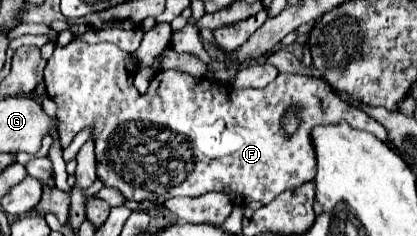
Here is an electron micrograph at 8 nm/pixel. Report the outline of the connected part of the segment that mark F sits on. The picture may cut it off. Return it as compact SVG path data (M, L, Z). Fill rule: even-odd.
M72 40L68 46L56 48L54 54L50 56L50 60L46 62L46 68L44 68L44 80L48 82L48 96L52 96L52 100L58 106L58 122L60 122L58 132L60 132L60 144L62 144L62 148L68 148L68 144L74 140L74 136L82 128L90 126L92 128L90 138L94 140L94 152L96 152L96 174L98 174L98 178L102 180L104 186L118 190L126 200L138 200L138 202L140 200L154 200L158 204L164 204L166 200L170 200L174 196L198 198L198 196L208 194L208 192L224 192L224 194L230 196L230 200L236 206L244 206L250 200L260 200L260 202L268 204L280 192L294 190L294 188L302 186L304 182L310 182L316 176L316 154L312 152L312 138L310 138L310 130L314 126L346 120L352 128L366 130L366 132L370 132L376 138L380 138L380 140L386 142L386 134L384 134L384 128L380 124L372 122L372 118L368 118L362 110L352 110L352 106L348 106L346 102L340 102L340 98L336 98L334 90L324 80L318 80L318 78L304 78L304 76L294 76L294 74L278 74L276 80L270 82L264 90L254 90L254 88L236 90L236 88L230 88L230 86L224 86L224 84L208 82L204 76L198 78L198 76L190 76L190 74L180 72L180 70L162 70L162 72L156 72L154 74L148 92L146 94L138 94L138 90L134 86L134 66L130 62L132 62L130 54L124 54L116 44L88 44L84 40ZM292 104L298 104L302 108L300 110L300 128L296 130L296 134L292 138L288 138L284 134L284 130L282 130L280 120L282 120L284 112L288 110L288 106L292 106Z

